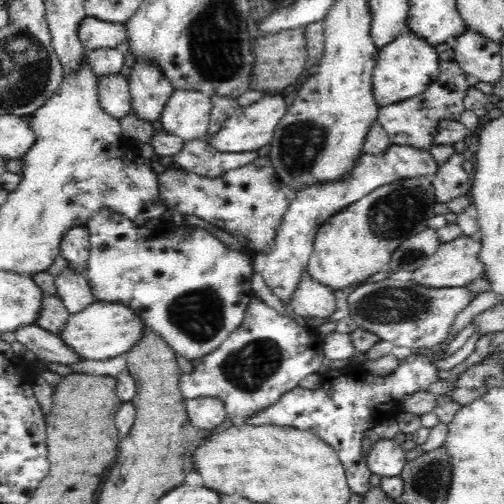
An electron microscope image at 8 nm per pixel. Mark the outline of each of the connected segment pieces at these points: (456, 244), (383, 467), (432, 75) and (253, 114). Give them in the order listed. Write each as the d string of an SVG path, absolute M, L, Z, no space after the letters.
M464 235L452 242L441 244L420 268L412 271L411 280L422 287L432 289L464 287L483 277L484 265L479 259L480 249L481 242L478 239Z
M378 439L367 450L365 465L372 474L398 476L407 463L405 456L402 444L393 440Z
M404 33L379 52L373 71L373 95L377 105L396 104L420 94L438 78L438 74L440 60L436 48L414 33Z
M268 93L254 104L239 106L216 134L205 136L202 140L219 152L258 151L272 141L275 128L287 110L288 106L281 93Z

